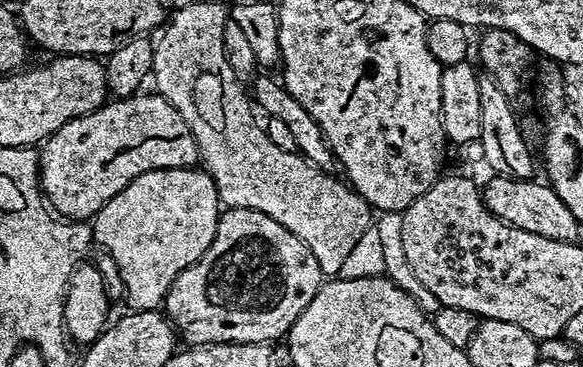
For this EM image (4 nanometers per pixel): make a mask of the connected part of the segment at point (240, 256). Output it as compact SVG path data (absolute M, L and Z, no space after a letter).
M226 208L218 217L218 229L212 246L192 266L188 266L172 282L166 292L164 315L187 345L206 343L260 343L269 345L287 335L300 314L316 298L324 277L316 254L280 222L260 214L260 210Z

